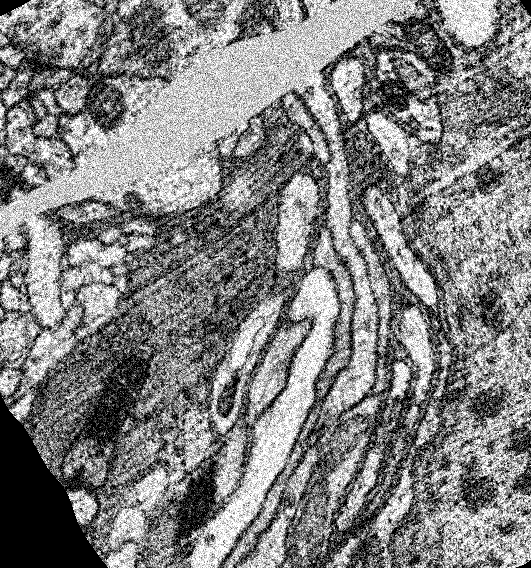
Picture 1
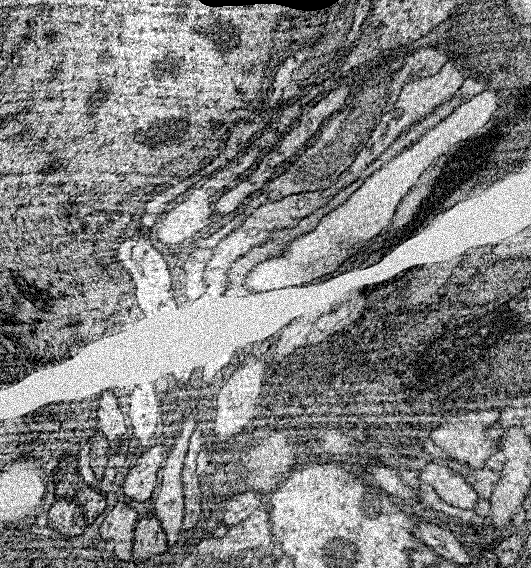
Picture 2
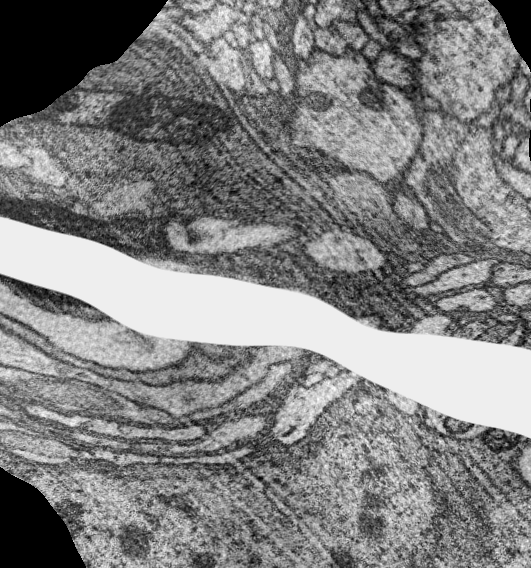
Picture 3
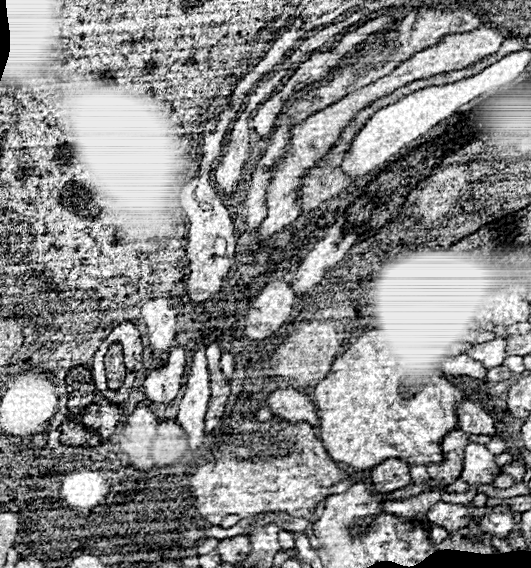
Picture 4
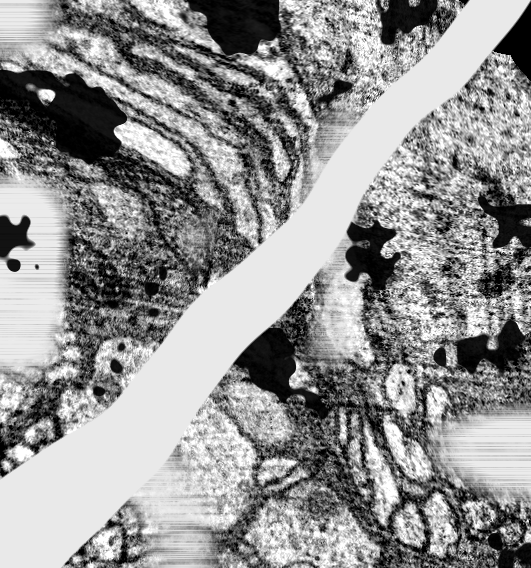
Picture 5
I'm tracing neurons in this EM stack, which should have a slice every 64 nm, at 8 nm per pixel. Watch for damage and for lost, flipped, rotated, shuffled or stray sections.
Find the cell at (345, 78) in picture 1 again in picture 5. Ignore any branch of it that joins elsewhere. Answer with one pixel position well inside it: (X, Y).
(409, 457)

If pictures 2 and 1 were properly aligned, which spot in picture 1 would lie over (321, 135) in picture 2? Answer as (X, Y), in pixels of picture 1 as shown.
(348, 471)

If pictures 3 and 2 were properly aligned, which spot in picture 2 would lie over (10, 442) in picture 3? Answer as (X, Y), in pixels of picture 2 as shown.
(322, 49)

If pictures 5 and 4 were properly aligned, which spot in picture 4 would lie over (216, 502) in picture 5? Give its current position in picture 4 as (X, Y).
(365, 441)

